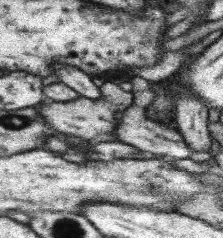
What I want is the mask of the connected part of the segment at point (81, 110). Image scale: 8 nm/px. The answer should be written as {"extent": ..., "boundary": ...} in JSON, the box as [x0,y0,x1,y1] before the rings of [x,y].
{"extent":[37,81,133,141],"boundary":[[[106,81],[101,87],[101,99],[93,101],[86,97],[79,96],[77,99],[66,102],[43,103],[37,105],[39,115],[43,117],[43,121],[55,131],[81,137],[89,141],[93,141],[95,135],[101,133],[111,134],[115,137],[115,126],[119,122],[119,114],[126,111],[133,103],[133,94],[124,91],[119,84]]]}

